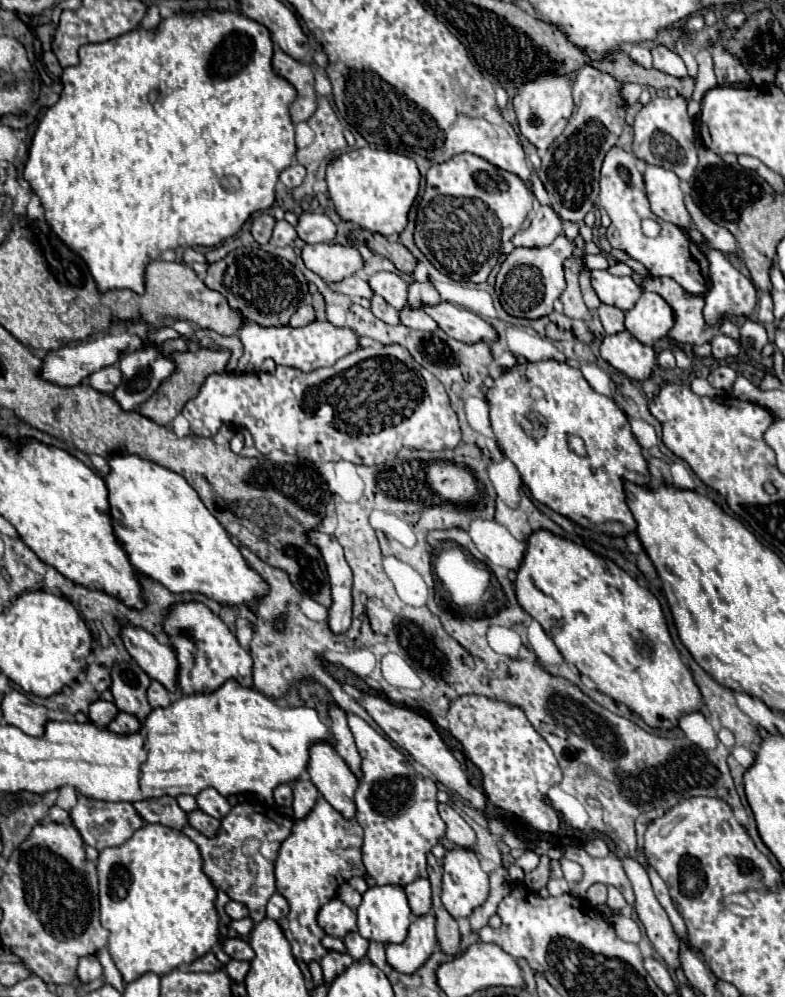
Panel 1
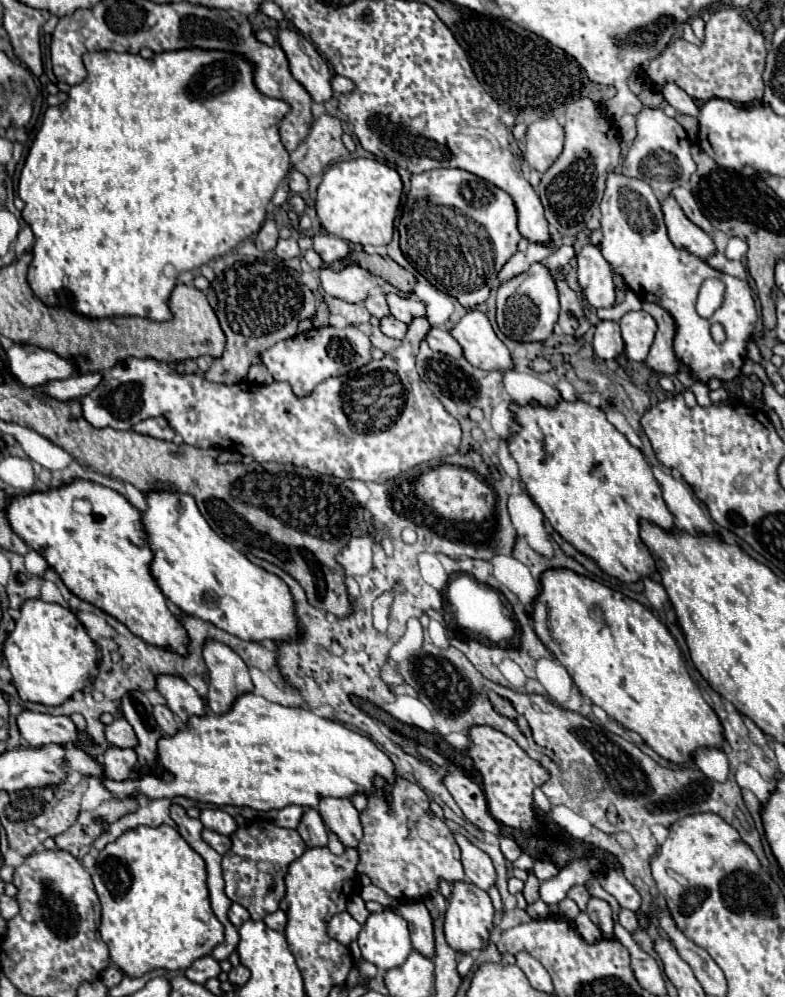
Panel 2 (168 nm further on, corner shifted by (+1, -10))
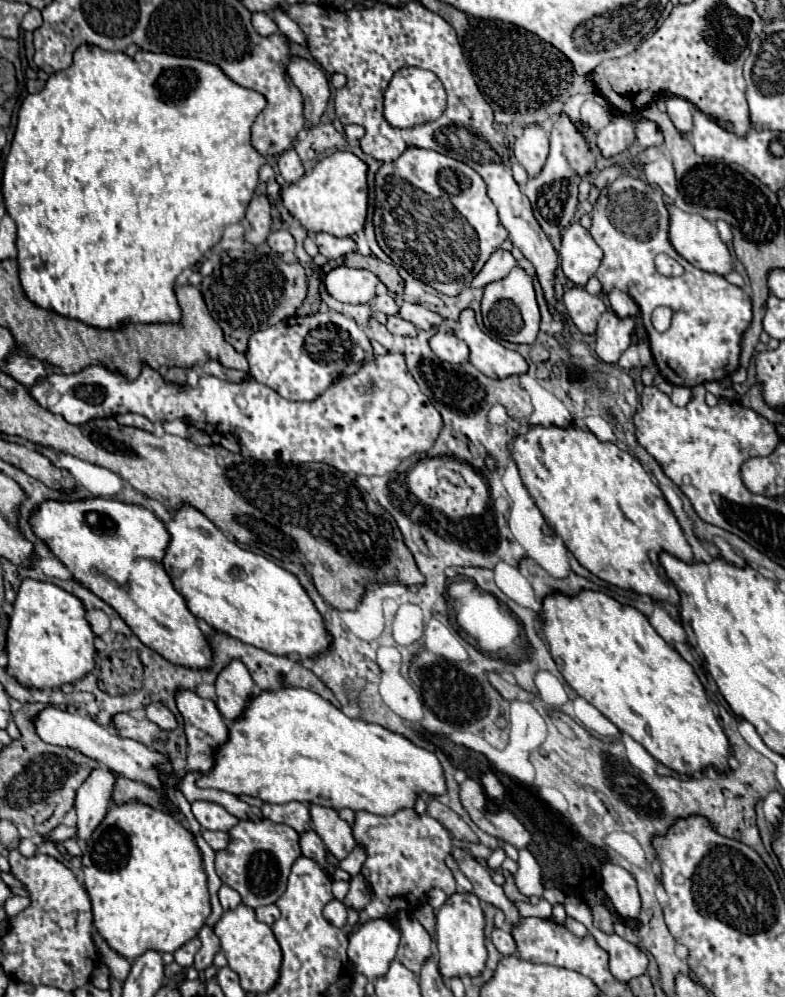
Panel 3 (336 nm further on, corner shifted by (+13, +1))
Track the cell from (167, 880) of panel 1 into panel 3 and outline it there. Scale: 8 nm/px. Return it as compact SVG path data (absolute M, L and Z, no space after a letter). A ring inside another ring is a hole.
M141 803L111 807L101 825L85 841L83 883L93 905L93 925L107 945L121 957L133 961L145 951L175 953L177 947L195 939L211 915L207 875L193 835L167 811L157 811Z

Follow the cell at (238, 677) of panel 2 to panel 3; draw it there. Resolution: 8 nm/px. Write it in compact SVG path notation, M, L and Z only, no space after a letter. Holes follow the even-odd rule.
M233 659L233 663L229 663L215 679L215 705L227 721L237 719L253 691L255 685L247 667Z

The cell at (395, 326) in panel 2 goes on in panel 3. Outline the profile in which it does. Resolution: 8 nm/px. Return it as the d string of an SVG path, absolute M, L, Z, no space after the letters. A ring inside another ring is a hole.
M397 315L387 317L387 329L393 335L415 335L417 333L417 329L413 327L413 323L409 323L409 321L405 321L405 319L397 317Z

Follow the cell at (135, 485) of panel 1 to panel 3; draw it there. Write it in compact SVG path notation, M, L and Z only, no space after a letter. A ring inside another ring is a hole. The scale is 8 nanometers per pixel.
M187 503L177 509L169 509L169 515L171 519L165 521L169 543L163 555L163 567L171 577L175 591L185 599L189 611L195 617L207 621L217 631L223 631L235 639L241 639L243 643L255 645L275 655L299 653L301 657L315 657L317 653L327 651L331 637L323 627L321 615L317 613L313 601L303 591L295 575L261 555L237 547L237 543L229 541L205 515L201 515L201 511Z

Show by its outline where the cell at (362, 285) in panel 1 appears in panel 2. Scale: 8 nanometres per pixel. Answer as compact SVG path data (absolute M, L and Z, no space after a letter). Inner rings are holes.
M377 288L377 290L373 290L373 294L369 294L369 298L365 300L365 306L367 306L367 310L375 316L375 318L385 318L385 316L389 316L391 312L389 312L389 304L387 304L387 300L385 300L385 294Z

